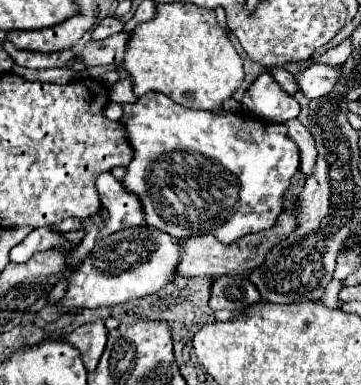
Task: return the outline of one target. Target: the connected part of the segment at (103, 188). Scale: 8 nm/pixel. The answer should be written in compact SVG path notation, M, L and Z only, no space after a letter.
M100 173L96 177L96 189L100 195L100 203L104 209L110 211L110 219L106 221L106 229L100 231L104 237L106 233L116 233L134 225L144 225L142 205L132 193L126 193L120 181L112 173Z

